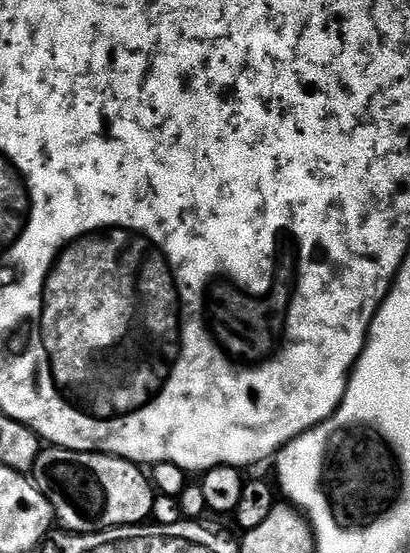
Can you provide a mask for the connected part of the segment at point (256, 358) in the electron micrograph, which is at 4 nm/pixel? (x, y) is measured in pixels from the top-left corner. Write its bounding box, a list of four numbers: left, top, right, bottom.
[203,229,303,365]

